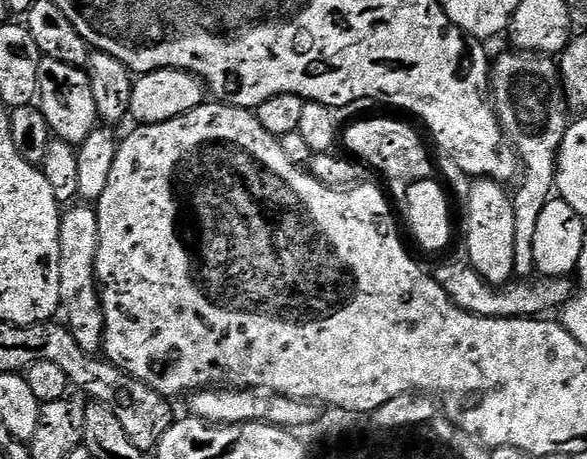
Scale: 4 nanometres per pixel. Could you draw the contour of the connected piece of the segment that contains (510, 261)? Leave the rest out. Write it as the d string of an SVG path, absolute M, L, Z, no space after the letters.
M478 178L474 183L477 184L469 195L469 208L465 211L465 251L469 254L467 262L488 283L505 285L510 282L509 278L514 278L516 269L513 195L494 179Z

